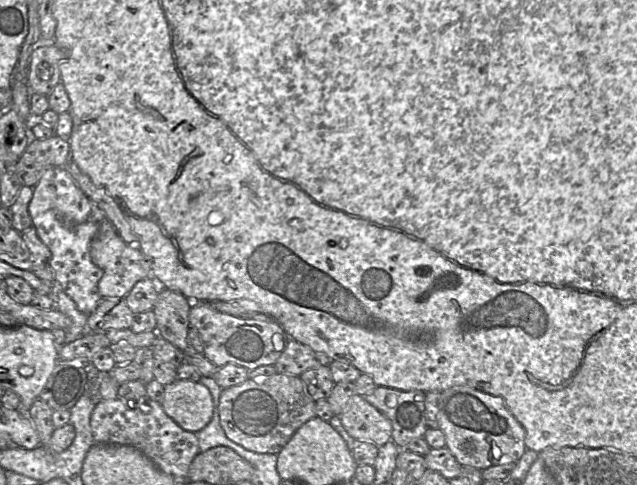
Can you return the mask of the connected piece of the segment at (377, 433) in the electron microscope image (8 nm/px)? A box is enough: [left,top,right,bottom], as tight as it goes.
[339,394,392,447]

